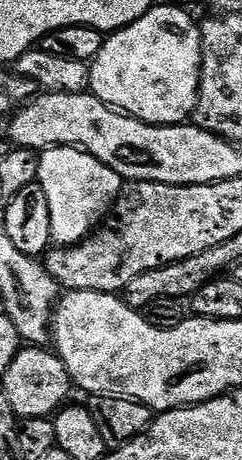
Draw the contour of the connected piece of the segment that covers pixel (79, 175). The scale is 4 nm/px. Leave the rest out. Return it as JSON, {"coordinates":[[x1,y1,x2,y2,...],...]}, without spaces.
{"coordinates":[[54,147,43,149,39,155,37,183,48,197,53,241,59,247,73,247,101,225,118,199,124,181,89,152,74,147]]}

